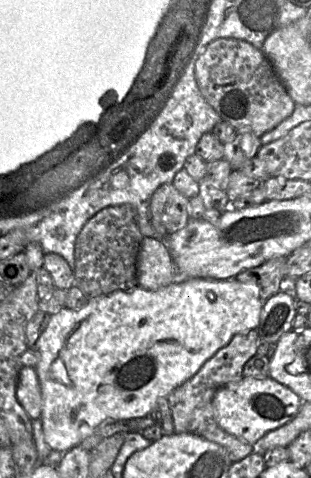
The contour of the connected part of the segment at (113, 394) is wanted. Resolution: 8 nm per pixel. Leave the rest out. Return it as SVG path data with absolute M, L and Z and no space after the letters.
M189 278L155 291L140 286L115 291L89 299L79 310L63 307L50 314L45 330L33 347L40 352L35 369L41 387L40 419L46 443L52 450L67 452L108 422L149 416L160 398L167 397L193 377L235 335L257 329L263 303L255 285L240 283L235 278Z

